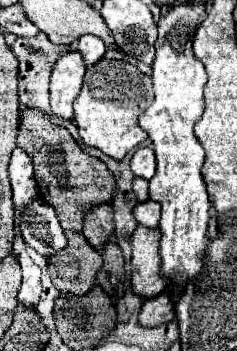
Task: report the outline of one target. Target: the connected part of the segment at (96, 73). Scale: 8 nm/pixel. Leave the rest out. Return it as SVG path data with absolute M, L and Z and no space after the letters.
M99 60L87 68L83 88L75 100L75 124L85 146L99 148L103 154L123 160L129 150L139 146L147 132L139 126L139 114L151 104L153 84L151 78L141 74L133 64L125 60Z

